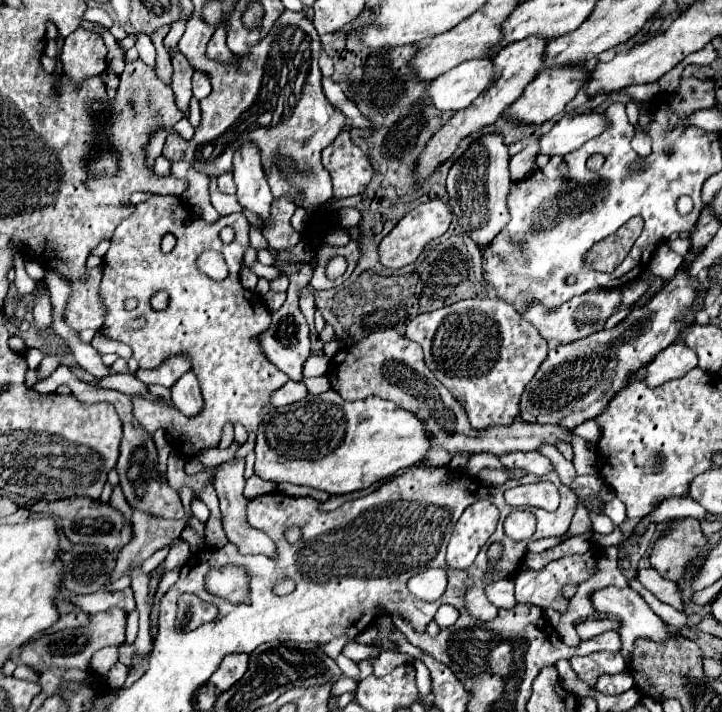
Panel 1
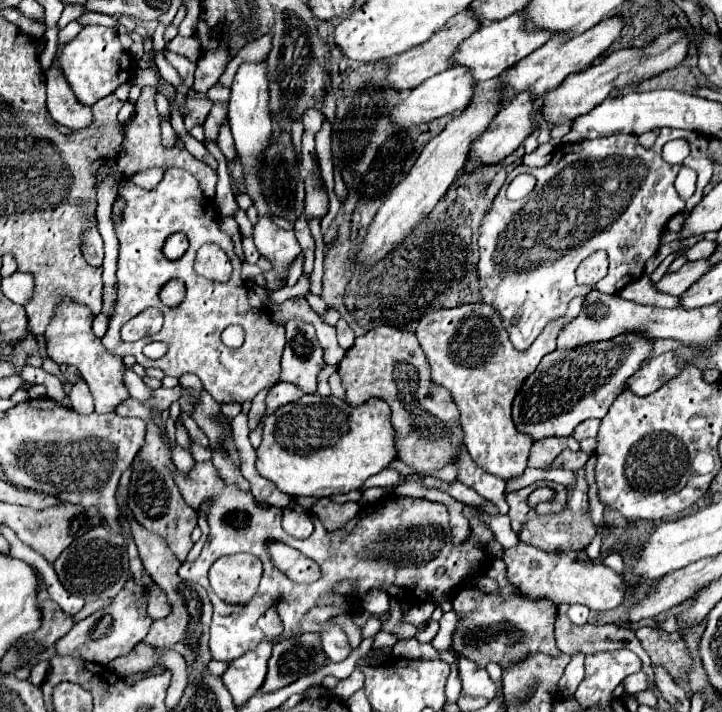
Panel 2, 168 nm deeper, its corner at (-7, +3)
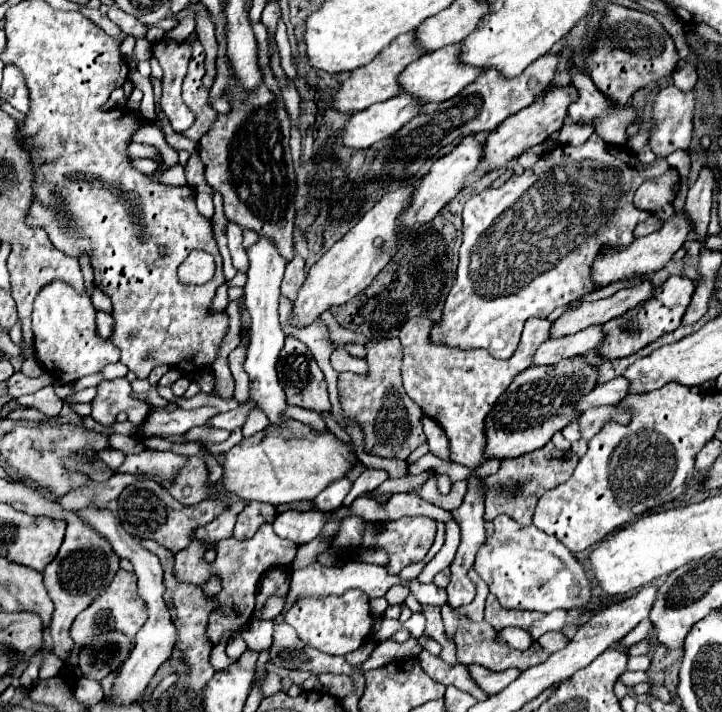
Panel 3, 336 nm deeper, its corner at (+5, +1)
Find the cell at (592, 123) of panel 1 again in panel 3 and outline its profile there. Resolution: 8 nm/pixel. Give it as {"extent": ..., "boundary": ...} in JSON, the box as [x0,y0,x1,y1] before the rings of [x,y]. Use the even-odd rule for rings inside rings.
{"extent":[568,68,640,144],"boundary":[[[570,68],[570,74],[572,74],[572,84],[578,86],[578,92],[580,92],[580,98],[568,108],[568,116],[574,120],[574,124],[590,124],[594,126],[594,132],[604,138],[608,144],[624,144],[628,140],[628,126],[632,126],[640,114],[640,110],[632,104],[620,104],[616,102],[614,98],[610,98],[608,94],[600,92],[592,78],[586,76],[580,68]]]}

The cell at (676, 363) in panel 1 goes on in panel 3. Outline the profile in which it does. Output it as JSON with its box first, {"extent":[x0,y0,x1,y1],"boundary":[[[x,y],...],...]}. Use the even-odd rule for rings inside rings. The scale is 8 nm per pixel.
{"extent":[576,376,630,412],"boundary":[[[618,376],[606,384],[598,384],[592,392],[588,392],[576,406],[578,412],[584,412],[588,408],[594,406],[610,406],[610,404],[618,404],[622,398],[626,398],[630,390],[630,382],[624,376]]]}

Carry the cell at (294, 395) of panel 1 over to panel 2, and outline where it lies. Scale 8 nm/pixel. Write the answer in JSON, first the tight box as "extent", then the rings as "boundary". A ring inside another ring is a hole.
{"extent":[266,382,302,410],"boundary":[[[278,382],[278,384],[274,384],[274,388],[268,392],[268,396],[266,396],[266,406],[268,406],[270,410],[276,410],[276,408],[280,408],[280,406],[284,406],[284,404],[294,404],[294,402],[298,402],[300,398],[302,398],[300,388],[296,388],[294,384]]]}

